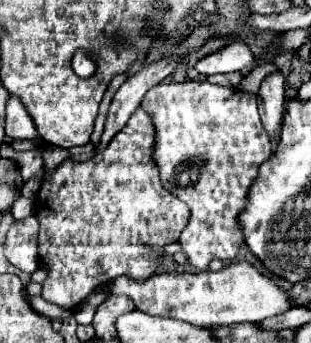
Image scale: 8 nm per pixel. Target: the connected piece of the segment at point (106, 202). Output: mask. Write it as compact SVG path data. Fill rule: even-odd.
M139 107L127 125L109 141L107 149L85 163L65 161L51 175L43 177L41 189L35 197L35 215L41 223L39 263L49 271L41 293L45 301L71 311L97 287L113 281L115 277L127 275L131 279L143 281L157 271L157 265L163 257L149 257L149 251L145 251L143 245L153 245L155 251L161 251L163 245L177 241L183 227L187 225L189 207L169 191L163 191L159 181L159 167L153 159L153 149L155 125L151 123L151 115Z

